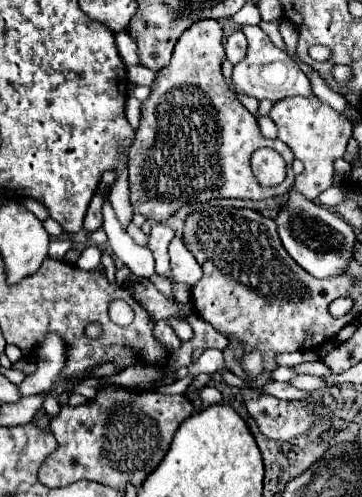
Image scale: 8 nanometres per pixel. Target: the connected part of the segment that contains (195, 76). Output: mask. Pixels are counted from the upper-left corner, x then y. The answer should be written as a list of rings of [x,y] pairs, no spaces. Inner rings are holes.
[[[205,19],[193,23],[177,41],[171,63],[157,71],[155,81],[151,83],[151,95],[141,107],[139,129],[129,147],[129,201],[133,213],[143,215],[149,223],[165,223],[175,211],[191,203],[207,203],[211,199],[251,199],[261,201],[269,197],[279,197],[293,187],[295,173],[291,169],[293,153],[291,149],[277,139],[265,139],[259,133],[257,119],[241,105],[239,99],[229,93],[229,85],[221,73],[225,61],[223,51],[223,29],[215,19]],[[259,147],[275,149],[287,161],[287,179],[277,187],[261,187],[249,165],[249,157]]]

